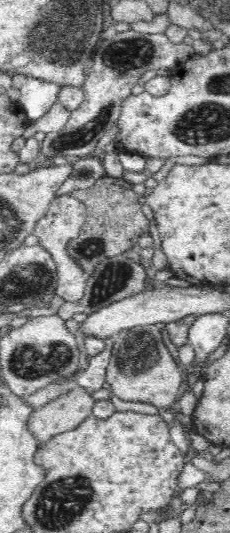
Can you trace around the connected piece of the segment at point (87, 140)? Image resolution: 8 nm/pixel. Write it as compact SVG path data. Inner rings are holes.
M129 31L107 35L105 39L101 38L97 43L97 50L92 56L93 64L82 84L83 102L70 110L69 120L63 124L61 130L45 134L45 138L39 144L40 159L51 158L57 154L71 160L95 156L96 145L99 138L103 136L101 134L103 126L115 122L115 116L119 116L120 113L121 103L132 94L131 84L127 82L125 74L129 74L129 70L135 70L135 68L165 72L177 68L180 62L194 54L193 46L185 43L173 43L163 34L141 34ZM127 54L131 54L129 60L133 60L133 62L127 62ZM137 62L145 62L145 64L137 64ZM131 64L135 64L135 66L131 66Z

